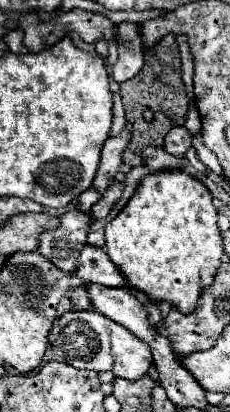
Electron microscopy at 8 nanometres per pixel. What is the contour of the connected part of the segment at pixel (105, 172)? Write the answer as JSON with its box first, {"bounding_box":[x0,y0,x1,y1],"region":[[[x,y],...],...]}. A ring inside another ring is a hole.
{"bounding_box":[92,123,132,193],"region":[[[126,123],[126,127],[122,129],[120,135],[108,137],[108,139],[104,141],[100,167],[98,167],[94,185],[92,185],[92,187],[98,189],[100,193],[106,191],[106,187],[108,187],[110,181],[112,181],[112,177],[118,173],[118,169],[120,169],[120,165],[122,165],[122,153],[124,153],[124,149],[128,147],[130,139],[132,139],[132,125]]]}

